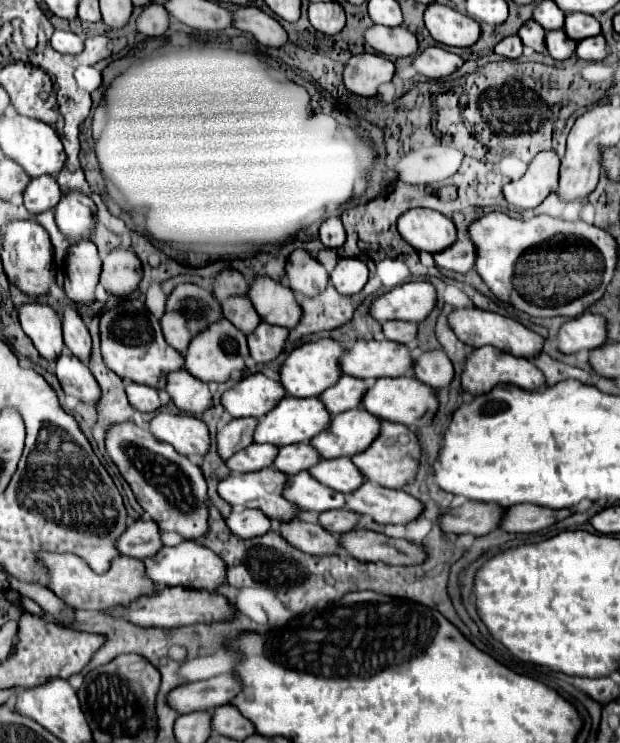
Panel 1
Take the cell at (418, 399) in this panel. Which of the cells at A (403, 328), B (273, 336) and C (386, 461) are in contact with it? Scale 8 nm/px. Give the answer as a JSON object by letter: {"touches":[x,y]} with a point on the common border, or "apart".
{"A":"apart","B":"apart","C":{"touches":[400,423]}}

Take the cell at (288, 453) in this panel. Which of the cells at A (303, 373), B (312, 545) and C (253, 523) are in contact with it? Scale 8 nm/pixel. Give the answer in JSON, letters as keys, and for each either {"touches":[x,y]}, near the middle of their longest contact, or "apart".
{"A":"apart","B":"apart","C":"apart"}

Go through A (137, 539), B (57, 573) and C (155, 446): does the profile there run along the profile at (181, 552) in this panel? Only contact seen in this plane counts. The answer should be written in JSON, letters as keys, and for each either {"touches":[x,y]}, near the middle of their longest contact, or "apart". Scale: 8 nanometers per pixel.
{"A":{"touches":[154,555]},"B":{"touches":[148,576]},"C":{"touches":[193,540]}}

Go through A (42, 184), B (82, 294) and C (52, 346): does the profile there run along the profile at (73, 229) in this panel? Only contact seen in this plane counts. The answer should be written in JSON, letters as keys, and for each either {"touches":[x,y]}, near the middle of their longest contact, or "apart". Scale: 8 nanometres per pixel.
{"A":{"touches":[58,202]},"B":{"touches":[80,241]},"C":"apart"}

